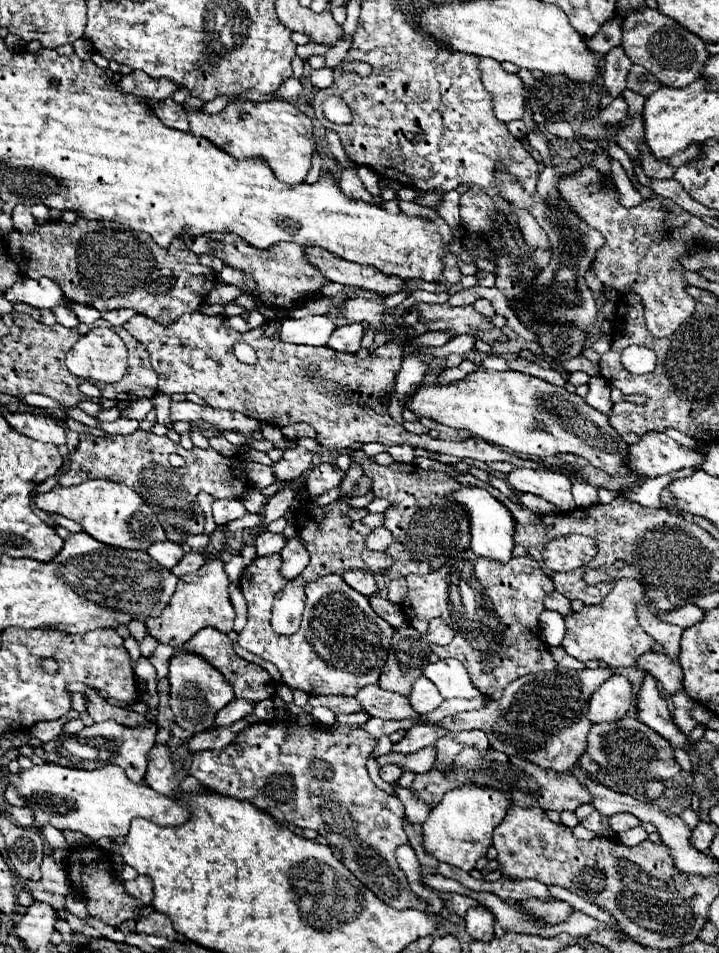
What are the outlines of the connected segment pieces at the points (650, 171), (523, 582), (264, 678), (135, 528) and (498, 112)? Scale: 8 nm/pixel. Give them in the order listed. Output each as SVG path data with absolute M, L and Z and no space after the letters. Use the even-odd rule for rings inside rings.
M641 144L641 164L649 178L671 178L677 168L671 160L655 160L645 144Z
M463 550L439 570L425 576L411 574L407 582L409 592L403 600L407 622L425 634L433 618L443 618L453 628L455 638L449 646L433 644L431 652L439 658L459 660L483 696L501 698L505 686L513 680L557 666L549 648L541 644L537 628L539 614L545 610L543 598L553 592L553 580L531 556L501 564L499 560L475 556L473 550Z
M203 628L201 632L197 632L197 636L193 636L181 650L185 652L193 652L201 658L205 658L211 666L215 666L233 686L235 690L235 698L245 698L245 700L253 700L253 702L259 702L259 700L265 700L269 696L273 696L273 680L271 676L267 674L267 670L263 670L261 666L257 664L251 664L243 658L239 658L233 650L233 644L231 640L227 638L227 634L219 632L219 630L213 630L213 628Z
M87 480L77 486L53 488L47 494L39 494L35 498L35 504L43 512L59 514L79 522L89 536L93 536L99 542L105 542L107 546L147 550L151 544L167 540L155 512L141 500L141 496L133 488L125 484L109 480Z
M481 58L483 86L493 96L493 112L499 120L515 120L515 108L525 108L525 86L519 76L507 74L493 58Z

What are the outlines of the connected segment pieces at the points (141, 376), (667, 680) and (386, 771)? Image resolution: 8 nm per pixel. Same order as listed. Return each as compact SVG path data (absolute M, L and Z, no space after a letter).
M115 328L129 350L129 372L121 382L101 384L101 396L111 400L139 400L153 398L157 394L157 374L151 368L149 354L141 342L137 342L125 328Z
M651 650L645 652L643 656L637 658L637 668L649 672L667 693L667 696L677 694L679 690L683 690L681 682L683 682L683 672L677 660L665 656L665 652L661 650Z
M383 766L379 774L381 774L381 778L383 778L385 782L389 782L389 784L393 784L393 782L397 782L397 780L401 778L401 774L403 774L403 770L401 770L399 766Z

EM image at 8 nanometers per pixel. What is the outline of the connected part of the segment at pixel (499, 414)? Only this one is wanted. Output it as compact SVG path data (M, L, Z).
M477 368L469 378L453 384L423 384L413 392L405 408L415 416L431 418L445 426L467 430L491 444L505 446L517 454L539 458L571 452L587 458L593 466L613 474L635 474L625 466L629 446L611 428L605 414L593 410L583 398L545 380L515 370L493 372Z

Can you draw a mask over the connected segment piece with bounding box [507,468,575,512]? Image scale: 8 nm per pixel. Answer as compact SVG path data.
M515 468L507 476L507 482L511 484L513 490L535 494L535 496L555 504L563 512L575 508L575 502L571 496L571 480L563 474L549 472L549 470Z

